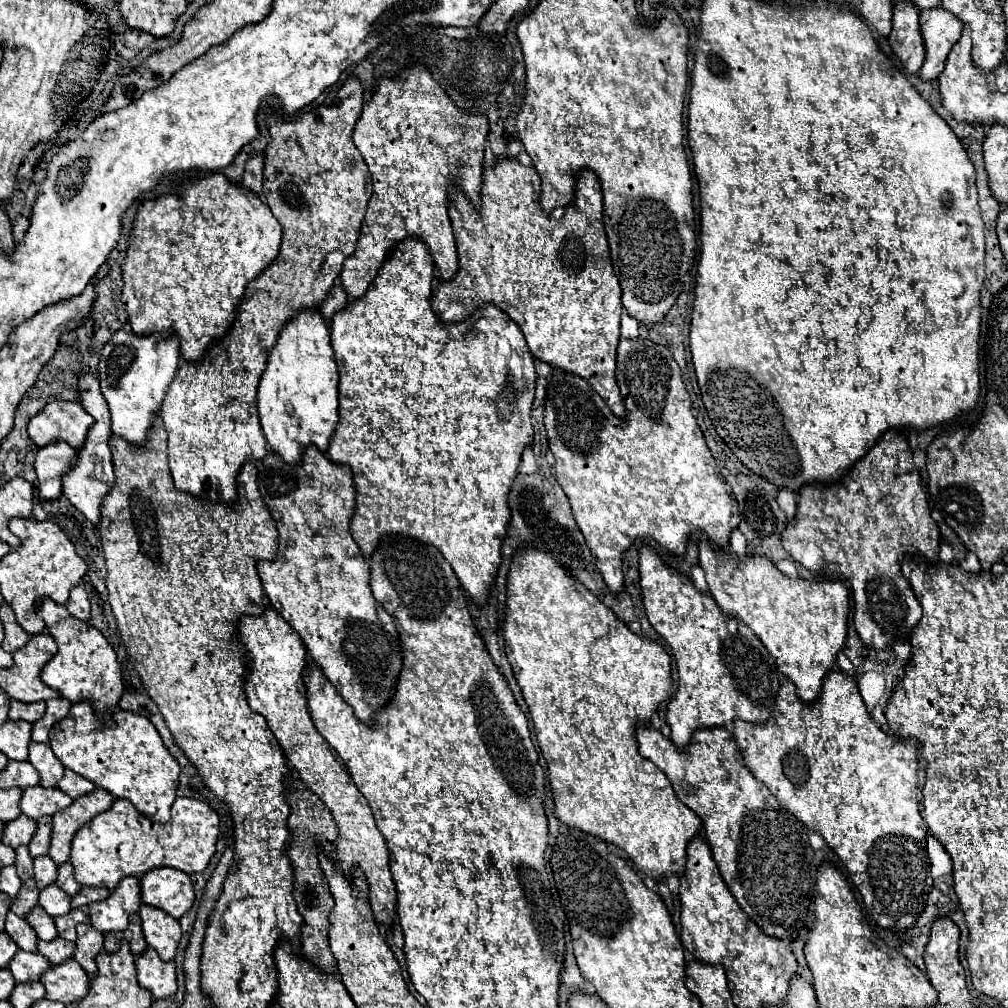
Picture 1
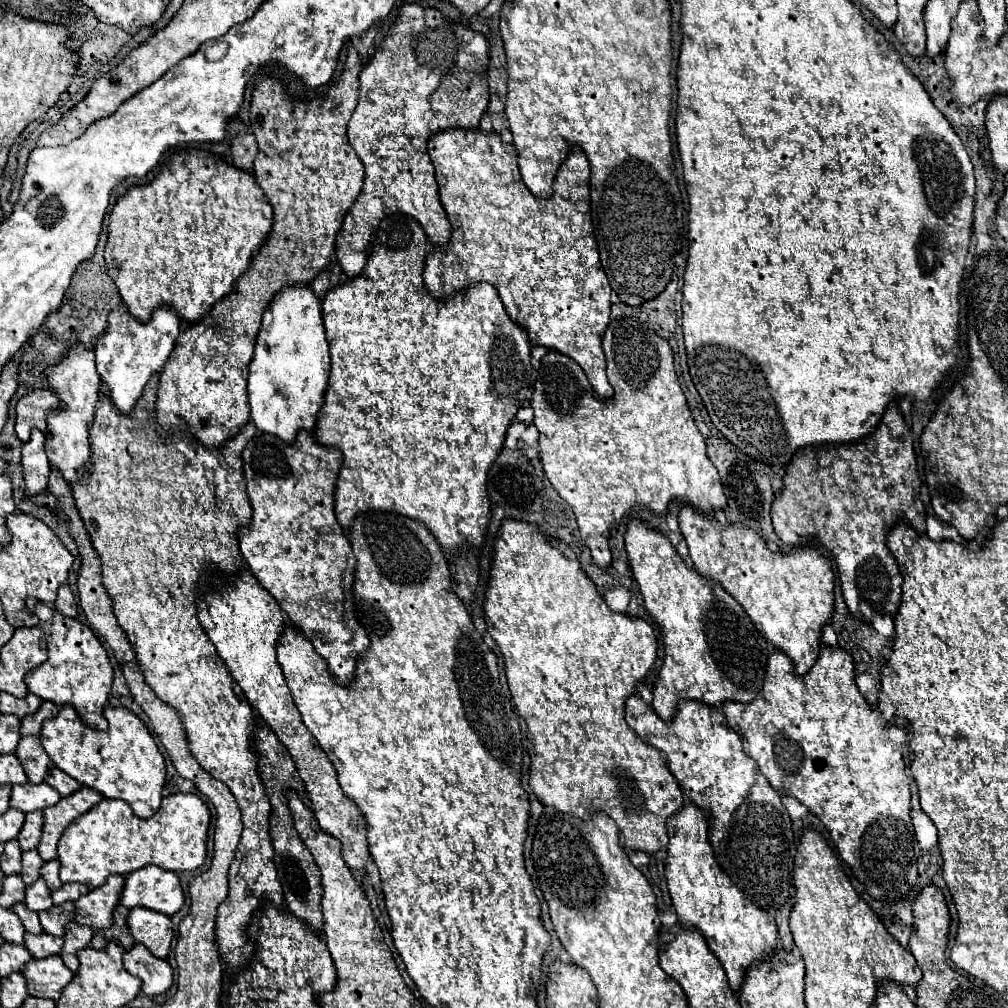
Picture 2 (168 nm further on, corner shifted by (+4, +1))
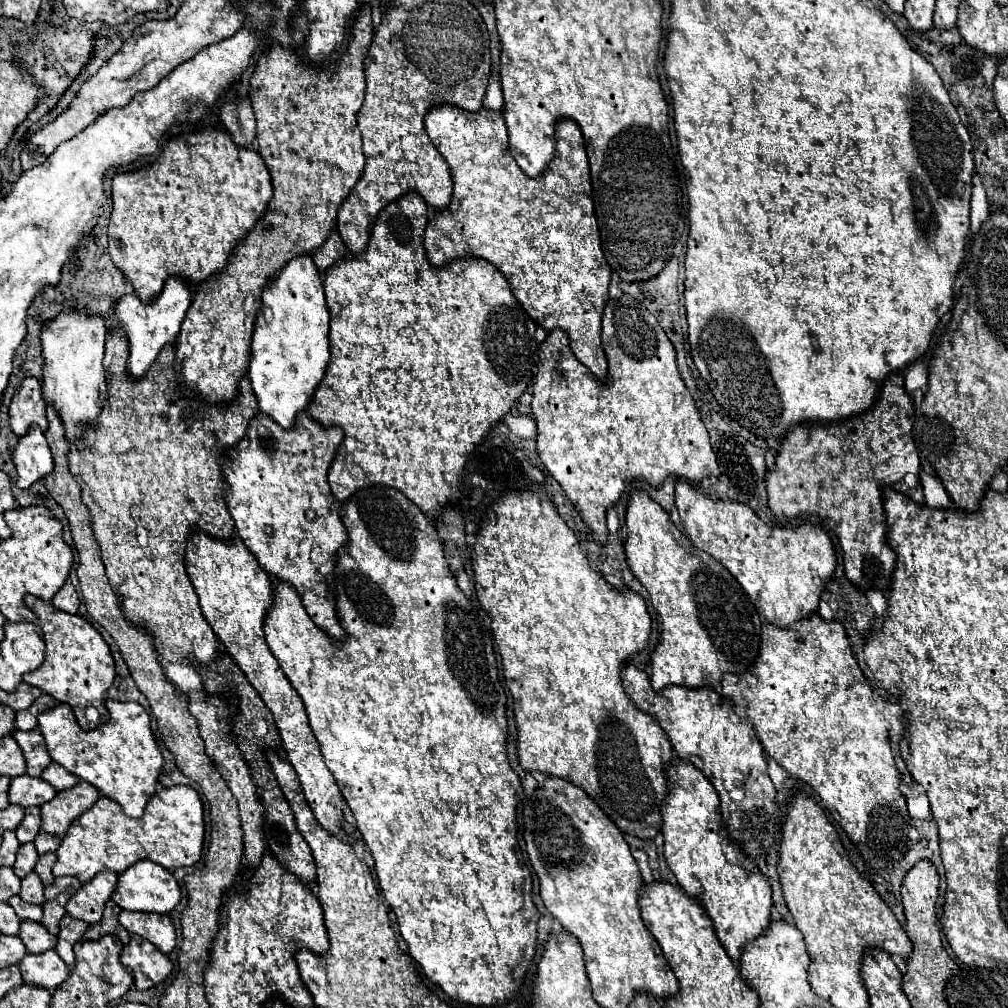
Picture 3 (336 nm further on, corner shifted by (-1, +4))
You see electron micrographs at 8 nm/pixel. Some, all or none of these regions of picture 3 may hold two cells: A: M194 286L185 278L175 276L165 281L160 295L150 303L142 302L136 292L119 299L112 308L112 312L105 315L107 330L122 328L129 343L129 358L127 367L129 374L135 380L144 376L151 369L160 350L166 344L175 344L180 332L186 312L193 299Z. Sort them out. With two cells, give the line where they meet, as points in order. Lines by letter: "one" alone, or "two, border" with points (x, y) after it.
A: one

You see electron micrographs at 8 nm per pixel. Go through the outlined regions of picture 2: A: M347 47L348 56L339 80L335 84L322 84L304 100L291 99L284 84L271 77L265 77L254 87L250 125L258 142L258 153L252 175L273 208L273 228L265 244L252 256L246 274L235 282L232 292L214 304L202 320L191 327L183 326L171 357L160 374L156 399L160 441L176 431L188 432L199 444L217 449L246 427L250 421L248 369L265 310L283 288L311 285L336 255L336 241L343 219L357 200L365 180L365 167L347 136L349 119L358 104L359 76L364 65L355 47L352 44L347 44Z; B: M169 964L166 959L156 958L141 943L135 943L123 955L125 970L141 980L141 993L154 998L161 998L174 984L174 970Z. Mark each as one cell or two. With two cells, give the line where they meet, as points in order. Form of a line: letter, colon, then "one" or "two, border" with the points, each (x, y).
A: one
B: one

